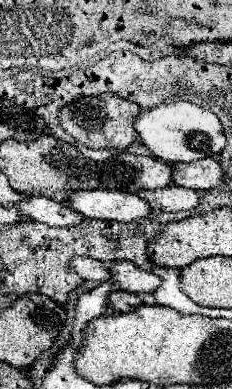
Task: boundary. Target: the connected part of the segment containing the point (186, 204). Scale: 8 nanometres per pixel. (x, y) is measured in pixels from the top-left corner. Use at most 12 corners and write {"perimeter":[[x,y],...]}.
{"perimeter":[[168,186],[138,194],[152,210],[192,210],[200,192]]}

